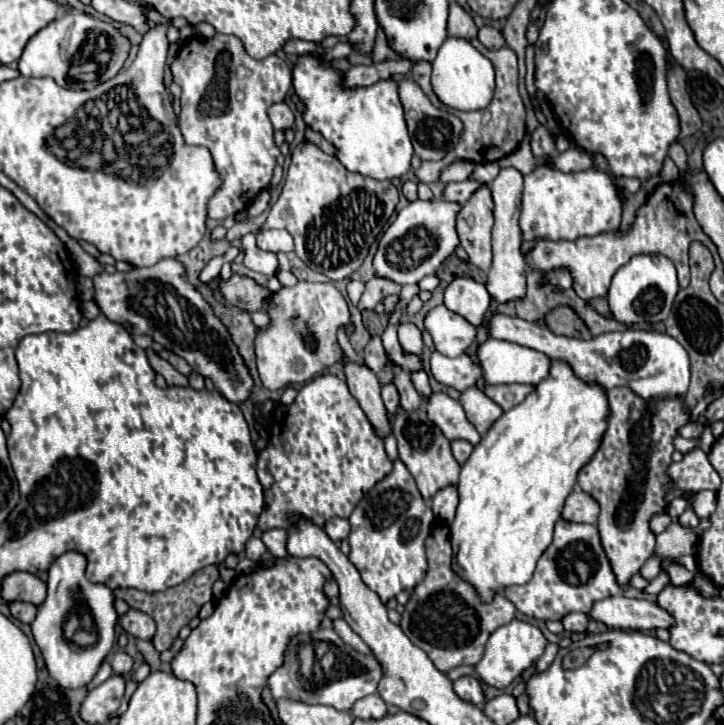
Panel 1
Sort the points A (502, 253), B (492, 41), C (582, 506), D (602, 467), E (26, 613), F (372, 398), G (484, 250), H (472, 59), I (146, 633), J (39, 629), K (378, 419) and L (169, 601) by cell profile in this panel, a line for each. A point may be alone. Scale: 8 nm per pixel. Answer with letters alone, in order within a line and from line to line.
A
B
C
D
E
F K
G
H
I
J
L

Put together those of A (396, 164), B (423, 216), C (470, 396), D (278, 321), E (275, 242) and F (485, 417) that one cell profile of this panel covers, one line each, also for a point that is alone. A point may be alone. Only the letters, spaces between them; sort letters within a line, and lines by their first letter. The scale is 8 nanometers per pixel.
A
B
C F
D
E

